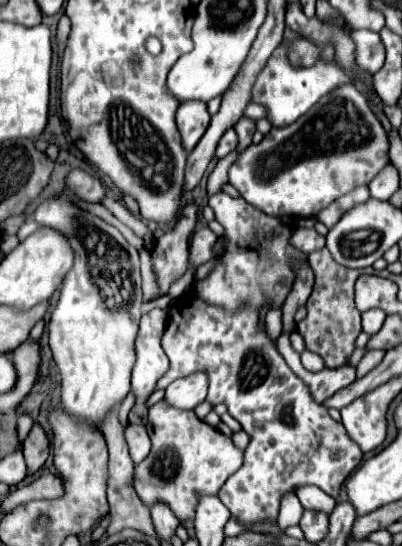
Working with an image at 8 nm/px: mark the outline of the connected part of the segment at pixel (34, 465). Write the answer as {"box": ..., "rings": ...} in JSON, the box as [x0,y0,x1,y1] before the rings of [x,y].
{"box":[24,424,50,476],"rings":[[[34,424],[28,438],[24,440],[24,458],[28,464],[28,476],[34,476],[44,466],[48,452],[50,448],[48,448],[46,434],[38,424]]]}

